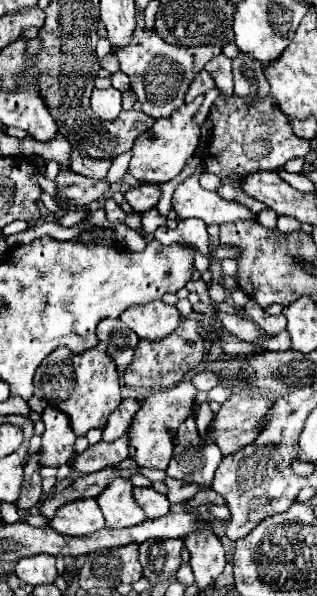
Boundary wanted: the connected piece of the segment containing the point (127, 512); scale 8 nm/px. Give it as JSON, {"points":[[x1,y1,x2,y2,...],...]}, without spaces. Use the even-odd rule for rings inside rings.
{"points":[[118,477,98,497,98,505,106,517,108,529,134,527,134,525,146,521,144,511,134,501,132,489,134,489,134,485,130,481]]}

